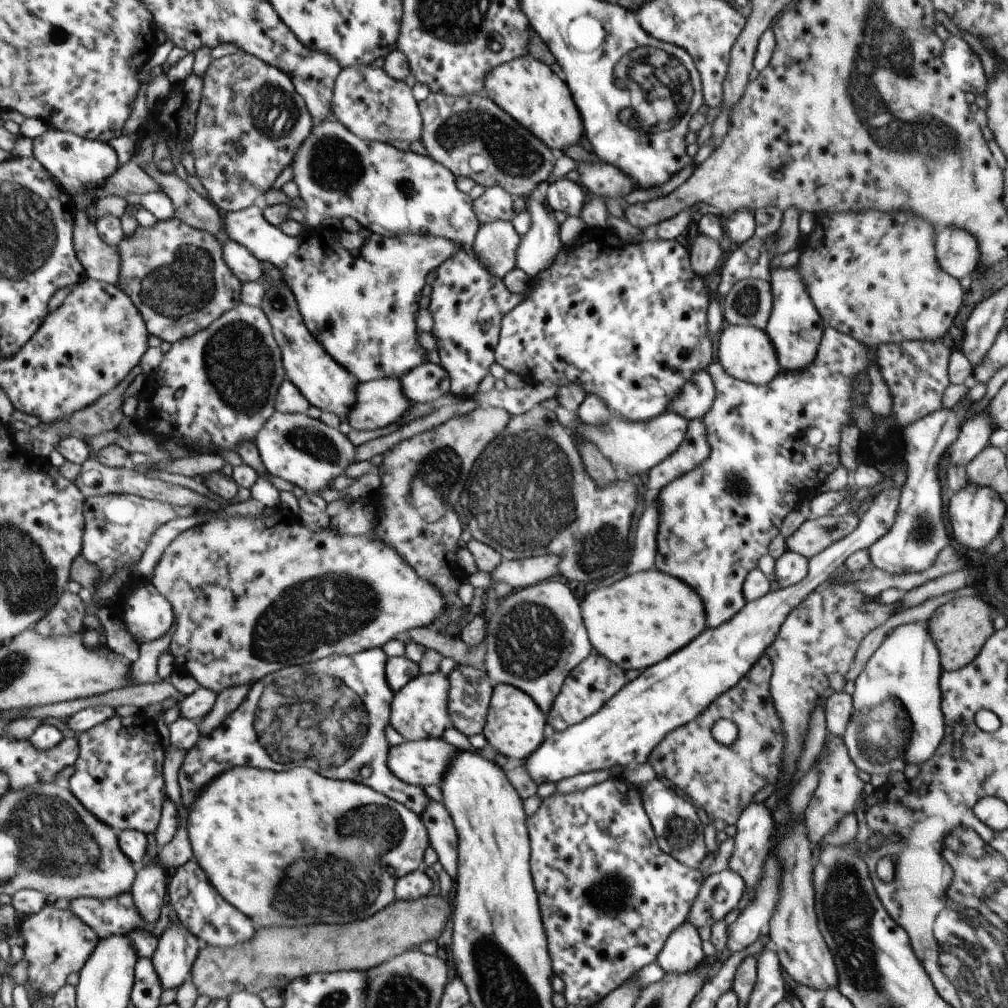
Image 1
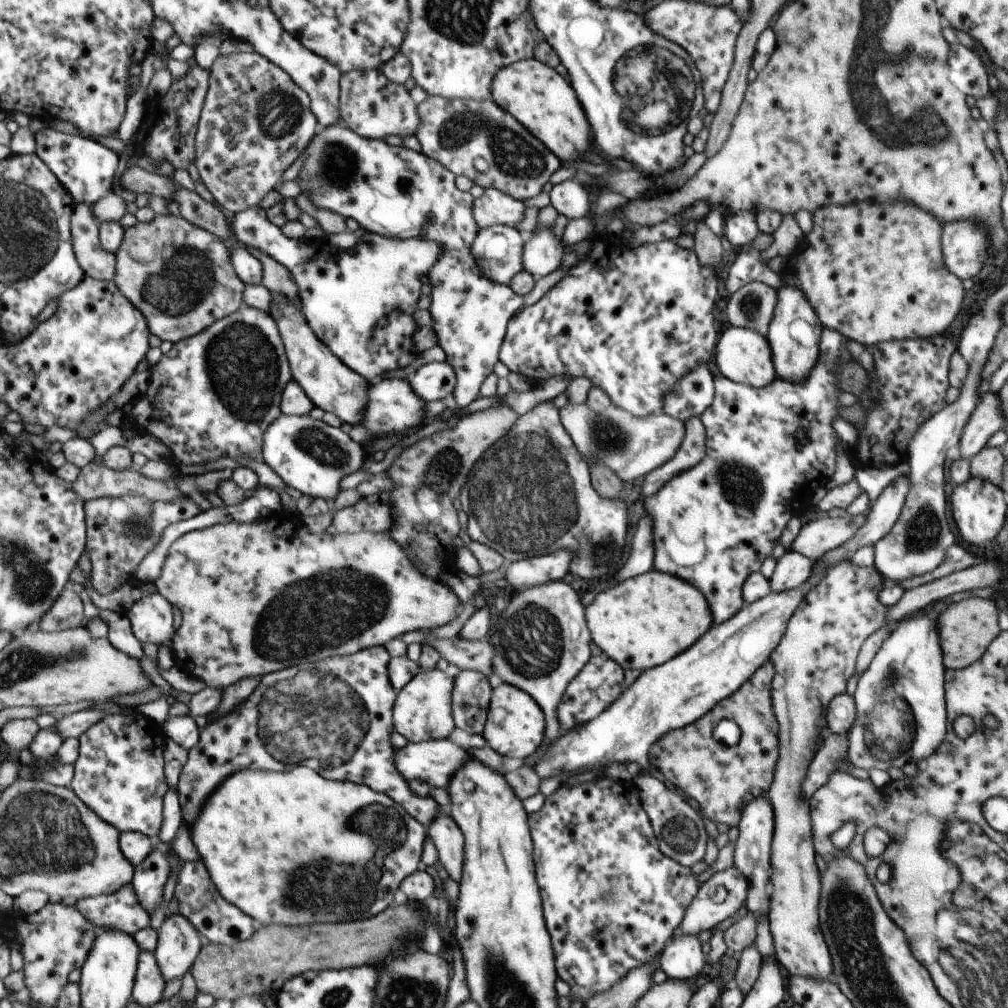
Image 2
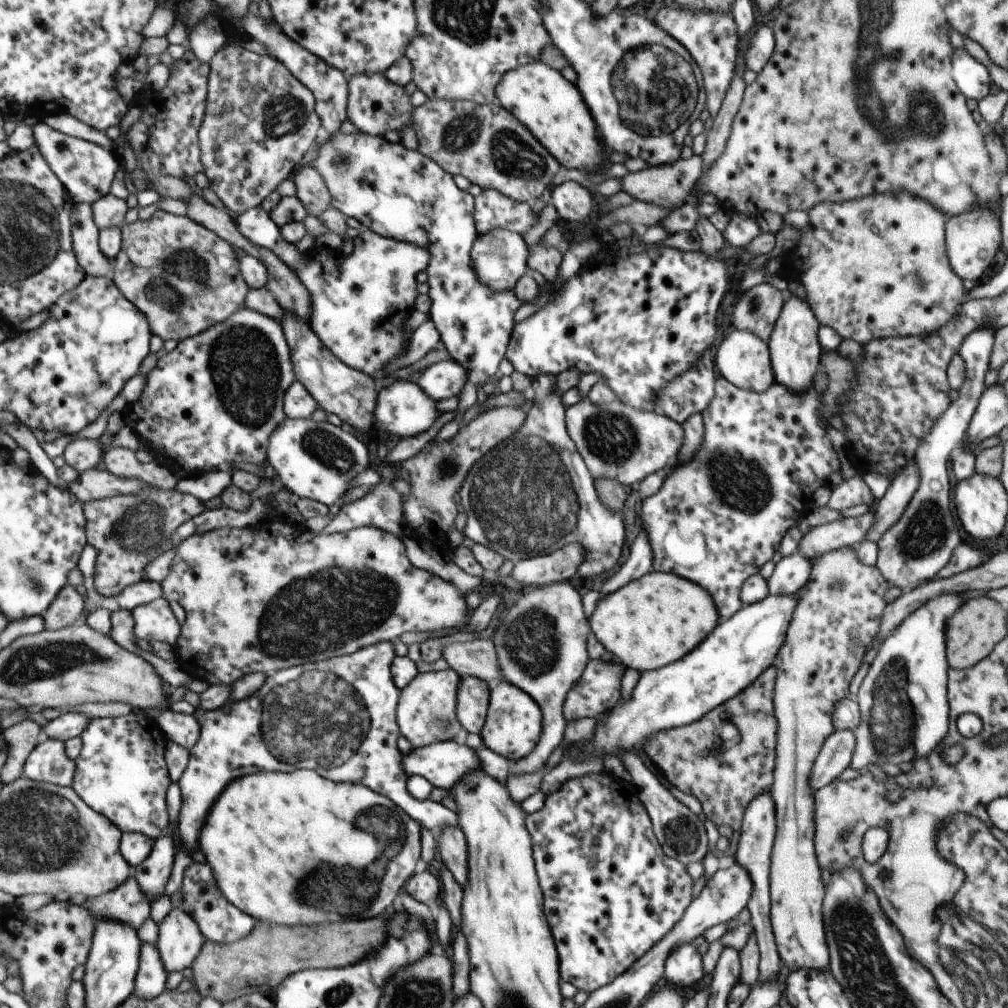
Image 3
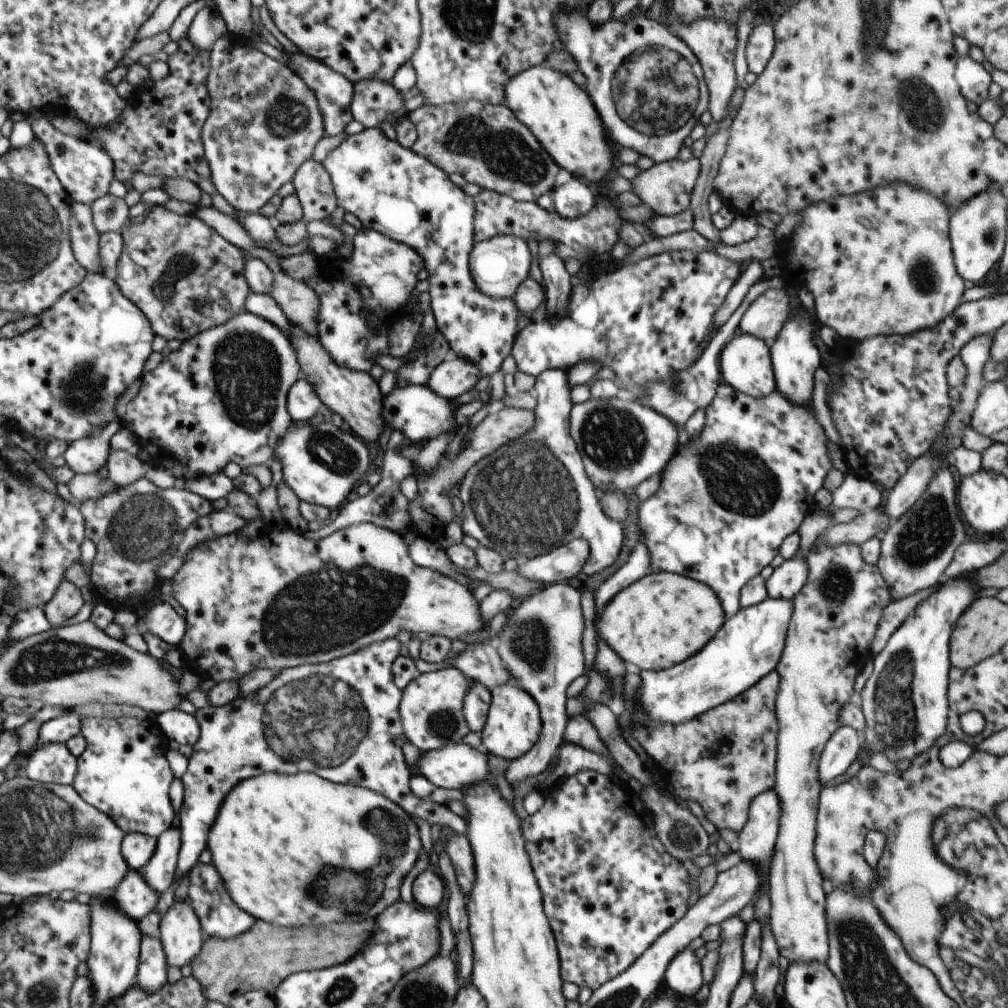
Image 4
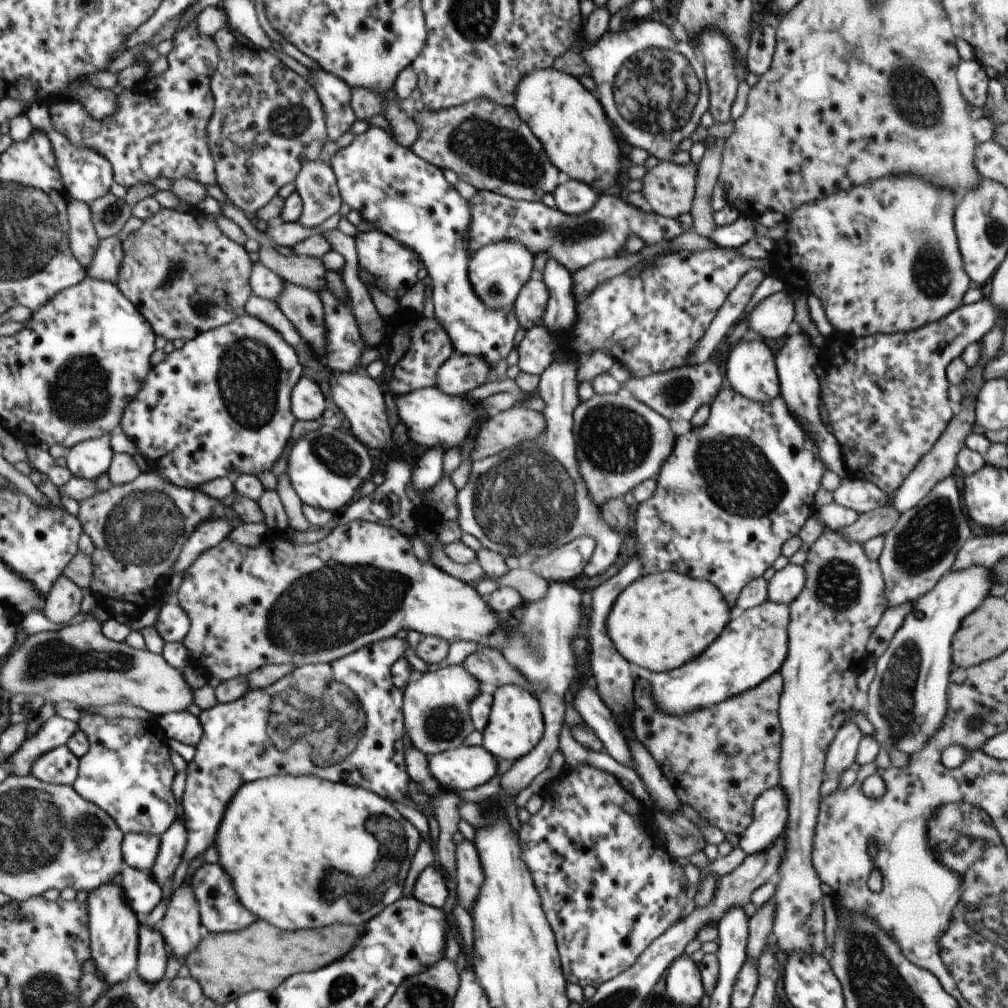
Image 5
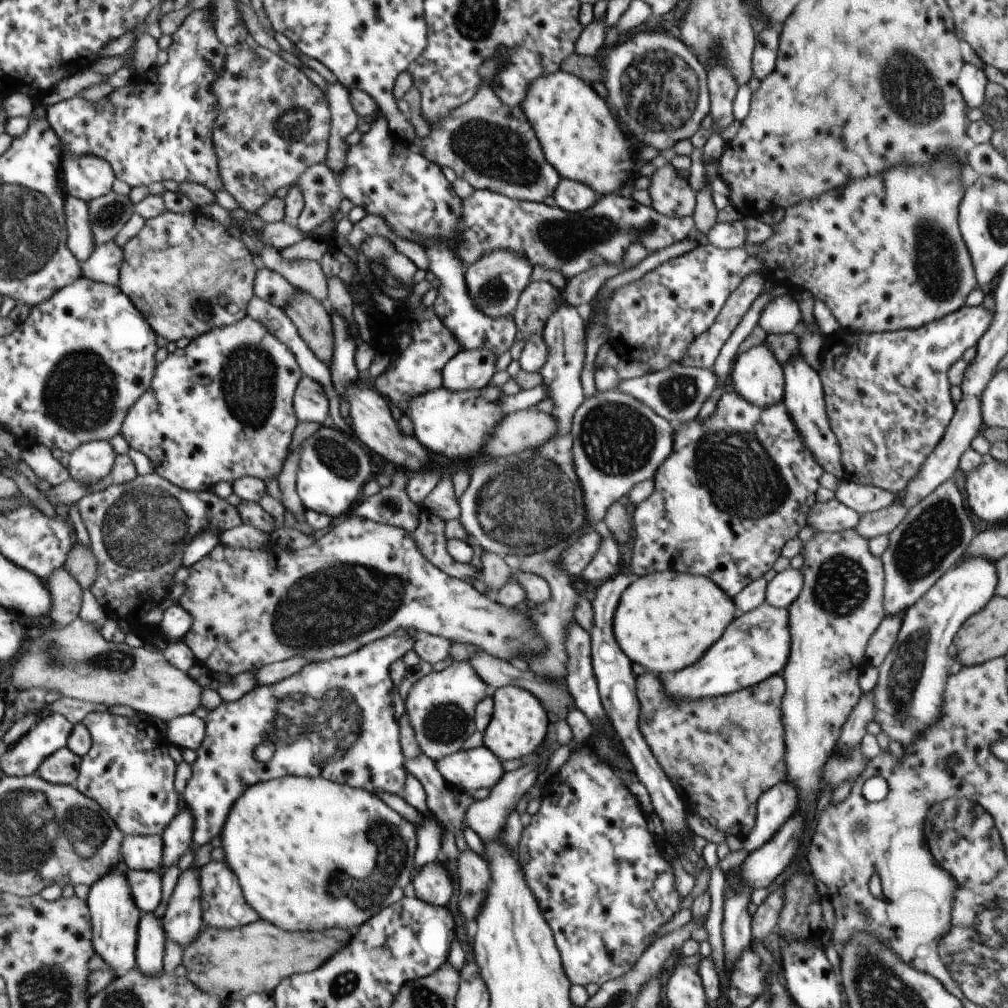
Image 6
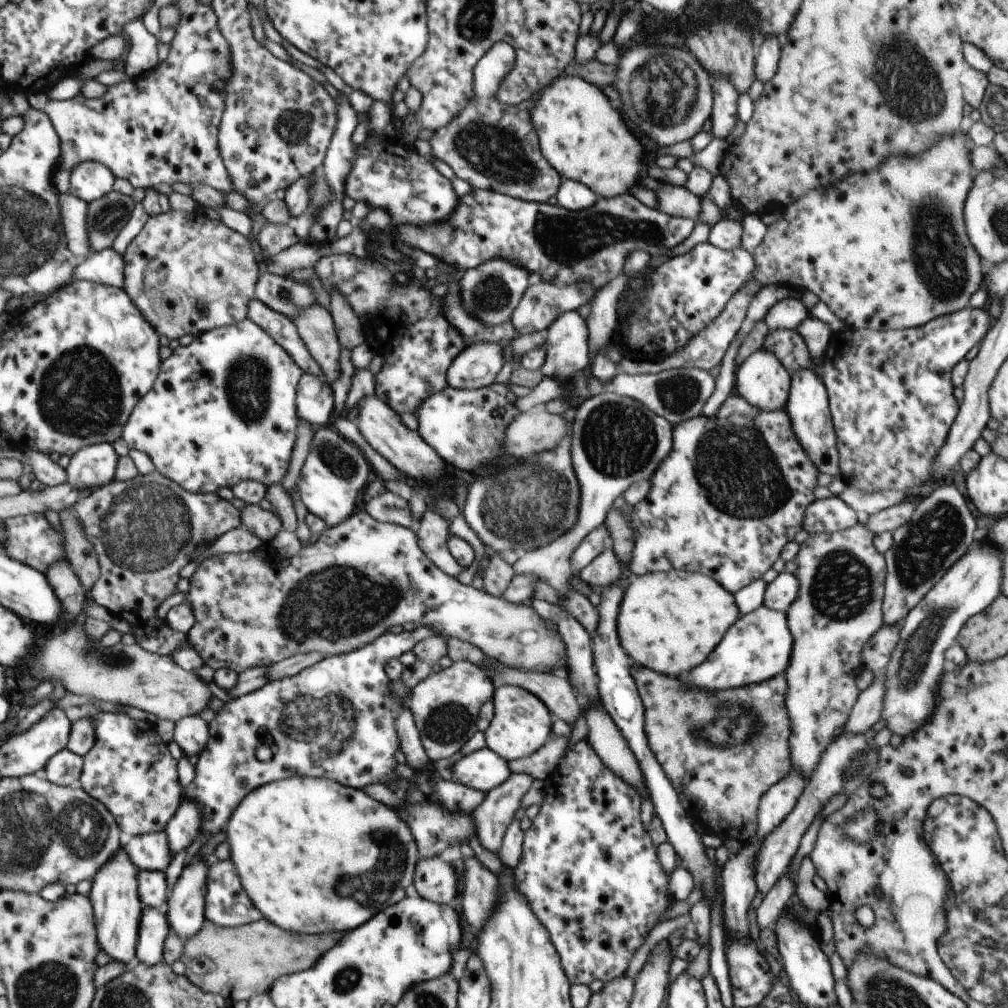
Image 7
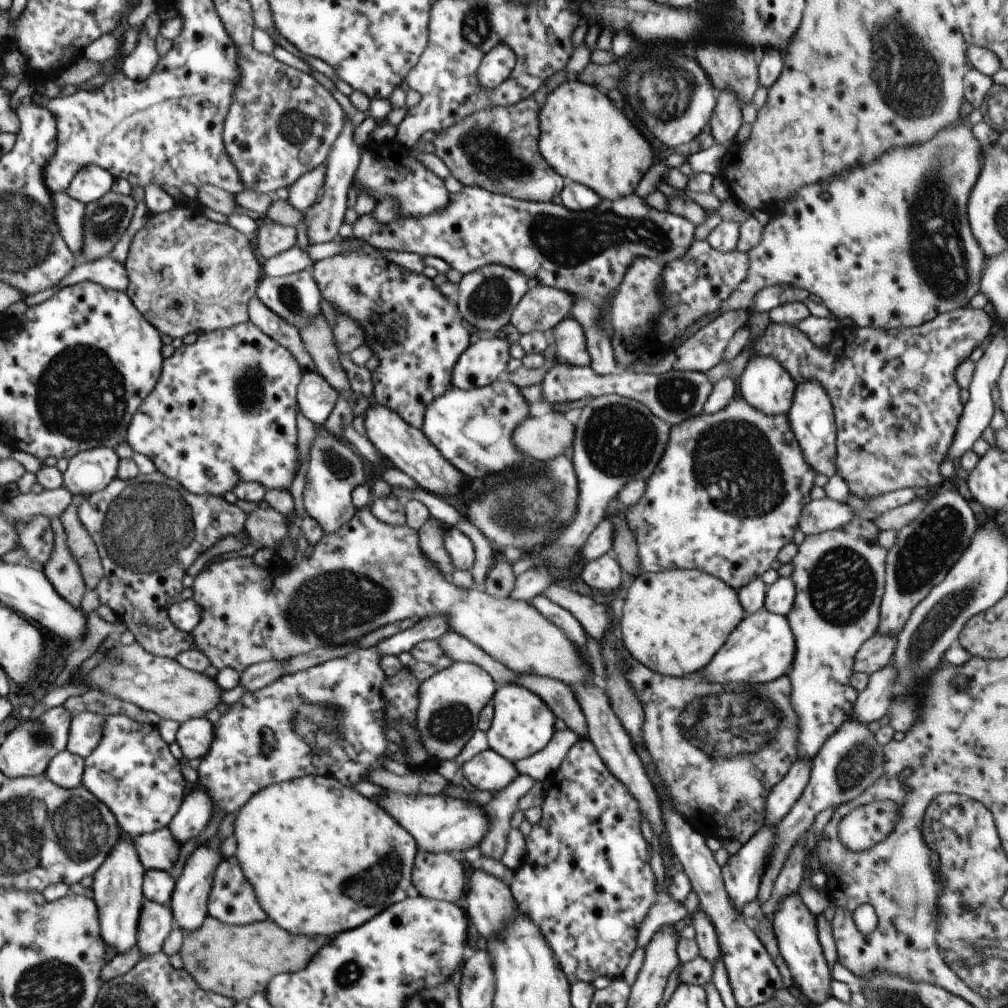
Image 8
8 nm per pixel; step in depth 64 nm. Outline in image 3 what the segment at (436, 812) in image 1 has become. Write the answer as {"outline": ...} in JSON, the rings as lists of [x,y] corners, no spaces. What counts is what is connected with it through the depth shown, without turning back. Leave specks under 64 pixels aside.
{"outline":[[[442,826],[438,842],[444,866],[450,870],[456,882],[464,886],[468,882],[468,848],[464,834],[458,828]]]}

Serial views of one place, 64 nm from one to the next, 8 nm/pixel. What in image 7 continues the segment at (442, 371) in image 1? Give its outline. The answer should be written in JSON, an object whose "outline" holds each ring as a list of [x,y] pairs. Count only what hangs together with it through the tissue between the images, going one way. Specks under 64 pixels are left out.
{"outline":[[[486,341],[475,342],[453,360],[447,370],[447,383],[455,389],[479,389],[494,383],[504,366],[503,346]]]}

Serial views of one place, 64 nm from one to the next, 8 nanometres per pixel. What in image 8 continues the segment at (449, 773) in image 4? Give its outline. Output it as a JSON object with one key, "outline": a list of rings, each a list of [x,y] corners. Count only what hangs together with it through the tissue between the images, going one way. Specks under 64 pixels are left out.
{"outline":[[[490,748],[465,762],[461,768],[468,782],[481,791],[501,791],[520,775],[515,763]]]}

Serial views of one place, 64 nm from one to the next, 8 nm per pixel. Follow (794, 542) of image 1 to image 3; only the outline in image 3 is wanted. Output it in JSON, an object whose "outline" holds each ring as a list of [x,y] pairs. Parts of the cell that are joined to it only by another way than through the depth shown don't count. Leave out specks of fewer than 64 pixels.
{"outline":[[[870,509],[859,517],[847,514],[829,524],[817,526],[803,536],[799,552],[806,558],[813,559],[840,547],[857,546],[866,539],[874,521],[875,514]]]}

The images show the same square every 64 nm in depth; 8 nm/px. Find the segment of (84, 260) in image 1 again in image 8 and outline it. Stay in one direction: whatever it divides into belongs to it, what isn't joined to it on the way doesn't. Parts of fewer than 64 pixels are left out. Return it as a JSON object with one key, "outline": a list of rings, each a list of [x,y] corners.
{"outline":[[[66,191],[53,194],[53,207],[58,228],[61,229],[65,243],[75,254],[81,252],[82,243],[84,243],[85,206],[82,201],[71,197]]]}

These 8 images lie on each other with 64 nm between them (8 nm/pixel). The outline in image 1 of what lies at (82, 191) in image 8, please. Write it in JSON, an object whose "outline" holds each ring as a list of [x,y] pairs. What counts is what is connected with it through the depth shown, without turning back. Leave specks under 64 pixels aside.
{"outline":[[[49,128],[33,138],[33,155],[60,181],[70,196],[110,180],[119,169],[117,152],[106,141],[93,141],[76,133]]]}

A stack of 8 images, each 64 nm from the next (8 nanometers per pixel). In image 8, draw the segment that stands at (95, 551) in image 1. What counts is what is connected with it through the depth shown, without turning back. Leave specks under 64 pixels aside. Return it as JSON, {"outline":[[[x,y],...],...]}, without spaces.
{"outline":[[[159,470],[147,475],[140,472],[133,479],[113,480],[102,492],[88,495],[78,506],[78,514],[96,543],[101,558],[104,576],[95,588],[101,604],[109,606],[117,618],[134,632],[135,640],[154,656],[178,659],[186,651],[194,649],[193,634],[175,626],[166,614],[166,604],[182,592],[182,578],[186,576],[186,570],[198,561],[202,553],[227,536],[241,541],[248,538],[246,522],[249,514],[224,497],[195,495]]]}

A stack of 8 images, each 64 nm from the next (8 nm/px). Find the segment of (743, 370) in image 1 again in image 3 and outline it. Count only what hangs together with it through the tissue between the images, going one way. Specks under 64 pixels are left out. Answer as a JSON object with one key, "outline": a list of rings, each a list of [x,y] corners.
{"outline":[[[736,329],[726,334],[724,340],[715,348],[714,362],[719,376],[738,388],[760,393],[766,392],[775,382],[769,343],[760,340],[756,334],[748,330]]]}

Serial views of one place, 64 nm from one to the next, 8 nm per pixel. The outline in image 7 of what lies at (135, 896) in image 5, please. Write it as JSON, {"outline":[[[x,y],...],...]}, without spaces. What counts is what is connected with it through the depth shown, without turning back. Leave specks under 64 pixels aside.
{"outline":[[[140,870],[139,896],[147,907],[164,910],[168,904],[168,881],[165,872]]]}

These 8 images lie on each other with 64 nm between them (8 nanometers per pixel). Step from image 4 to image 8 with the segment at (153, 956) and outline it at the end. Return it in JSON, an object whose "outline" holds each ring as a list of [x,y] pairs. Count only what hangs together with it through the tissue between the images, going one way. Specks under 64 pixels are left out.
{"outline":[[[146,899],[138,927],[138,948],[149,957],[162,950],[164,940],[175,927],[170,906]]]}

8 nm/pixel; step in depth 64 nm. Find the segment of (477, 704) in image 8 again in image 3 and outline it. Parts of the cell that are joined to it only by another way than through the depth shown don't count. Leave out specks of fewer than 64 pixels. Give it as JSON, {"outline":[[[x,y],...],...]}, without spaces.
{"outline":[[[454,670],[420,672],[400,691],[396,708],[396,722],[400,734],[415,748],[434,742],[452,741],[462,730],[456,718],[456,694],[461,676]]]}

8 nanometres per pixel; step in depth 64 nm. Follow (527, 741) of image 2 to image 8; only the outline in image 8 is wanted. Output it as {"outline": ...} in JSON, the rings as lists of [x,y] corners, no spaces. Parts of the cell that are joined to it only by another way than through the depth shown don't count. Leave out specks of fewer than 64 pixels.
{"outline":[[[514,683],[502,685],[494,693],[492,704],[493,719],[488,732],[485,733],[489,748],[504,758],[515,763],[536,754],[552,740],[556,716],[551,708],[530,689]]]}

